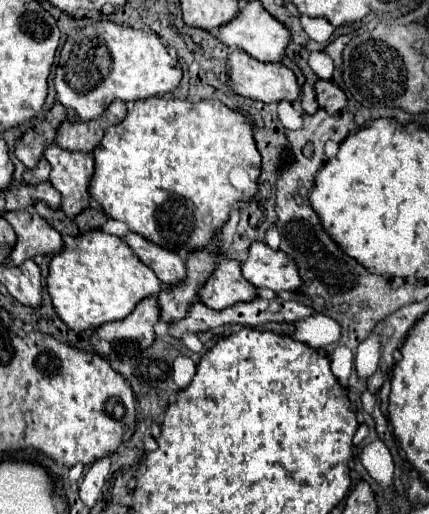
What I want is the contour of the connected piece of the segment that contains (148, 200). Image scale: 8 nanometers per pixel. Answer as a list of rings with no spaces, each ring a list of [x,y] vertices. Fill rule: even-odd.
[[[144,98],[136,102],[120,124],[106,128],[102,142],[92,154],[94,174],[88,192],[102,206],[104,214],[180,256],[212,242],[214,232],[226,224],[234,204],[252,200],[258,190],[256,180],[262,160],[252,136],[252,124],[240,112],[232,112],[218,100],[190,102],[176,98]]]

